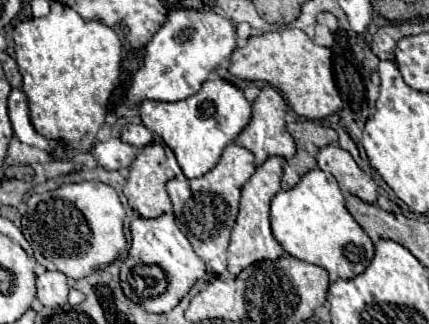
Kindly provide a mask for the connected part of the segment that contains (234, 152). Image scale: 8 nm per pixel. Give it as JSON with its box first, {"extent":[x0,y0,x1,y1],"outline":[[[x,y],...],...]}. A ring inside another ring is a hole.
{"extent":[166,142,256,276],"outline":[[[232,142],[224,148],[220,162],[206,176],[202,176],[198,186],[190,188],[190,184],[194,184],[194,182],[188,180],[188,192],[180,192],[176,186],[178,178],[174,178],[166,184],[172,206],[174,206],[178,228],[186,234],[186,238],[194,246],[194,252],[220,276],[226,274],[226,248],[228,248],[232,226],[234,226],[236,216],[238,216],[240,190],[246,184],[246,180],[254,174],[254,170],[256,170],[254,154]],[[200,210],[202,210],[204,220],[200,220]]]}

